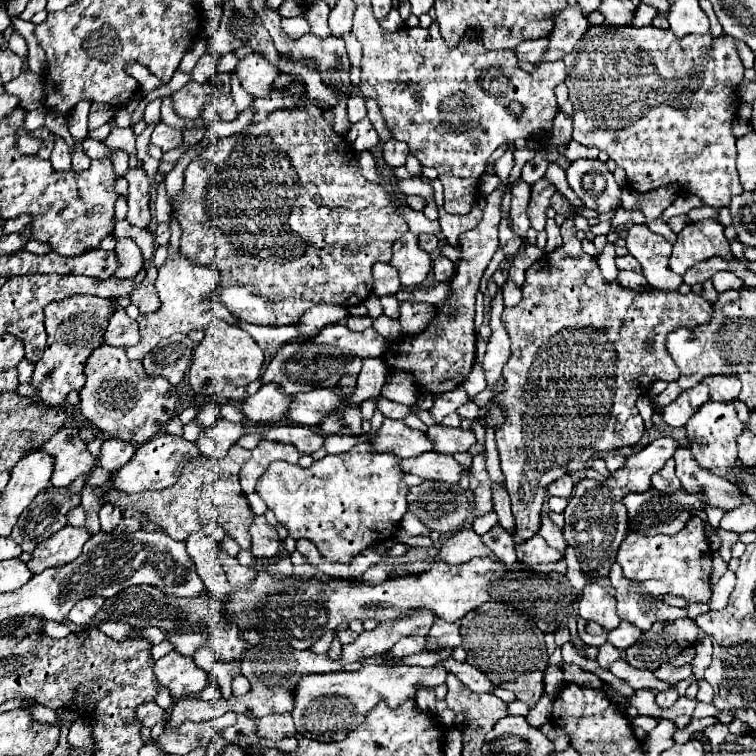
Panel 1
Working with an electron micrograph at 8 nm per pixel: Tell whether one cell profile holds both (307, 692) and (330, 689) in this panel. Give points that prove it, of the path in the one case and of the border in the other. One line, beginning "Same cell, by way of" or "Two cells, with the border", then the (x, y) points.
Same cell, by way of (318, 689)

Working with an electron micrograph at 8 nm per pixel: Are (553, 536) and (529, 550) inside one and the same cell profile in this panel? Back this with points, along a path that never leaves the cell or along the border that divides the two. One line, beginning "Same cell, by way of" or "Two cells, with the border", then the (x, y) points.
Two cells, with the border (538, 533), (545, 539), (545, 542), (547, 542), (547, 544), (549, 544), (551, 548), (555, 548), (555, 550), (564, 553)

